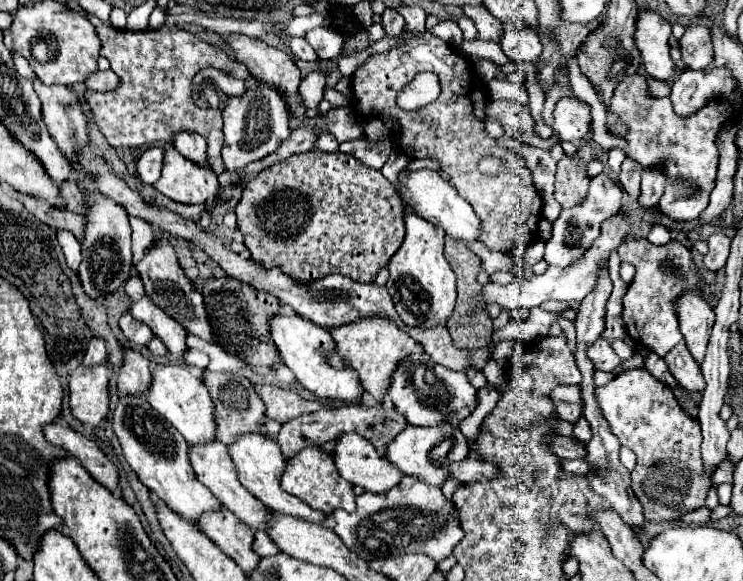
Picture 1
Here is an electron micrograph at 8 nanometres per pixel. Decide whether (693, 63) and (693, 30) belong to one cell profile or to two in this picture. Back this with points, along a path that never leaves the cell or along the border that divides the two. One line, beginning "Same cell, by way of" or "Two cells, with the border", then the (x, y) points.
Same cell, by way of (698, 55)

